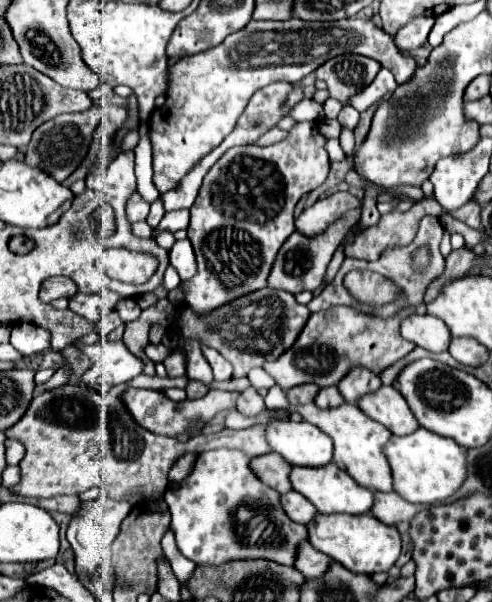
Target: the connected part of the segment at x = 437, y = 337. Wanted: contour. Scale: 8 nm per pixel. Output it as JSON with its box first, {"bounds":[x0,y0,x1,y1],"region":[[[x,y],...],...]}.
{"bounds":[401,314,451,352],"region":[[[411,314],[401,320],[401,336],[429,352],[445,352],[451,342],[449,328],[431,314]]]}

